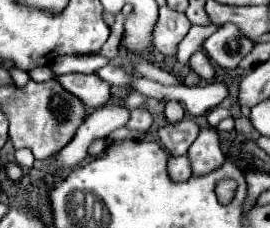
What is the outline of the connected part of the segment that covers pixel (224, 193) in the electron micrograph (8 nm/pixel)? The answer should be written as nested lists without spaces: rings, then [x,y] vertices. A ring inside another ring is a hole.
[[[221,181],[217,183],[217,197],[221,203],[229,203],[235,193],[235,183],[233,181]]]

